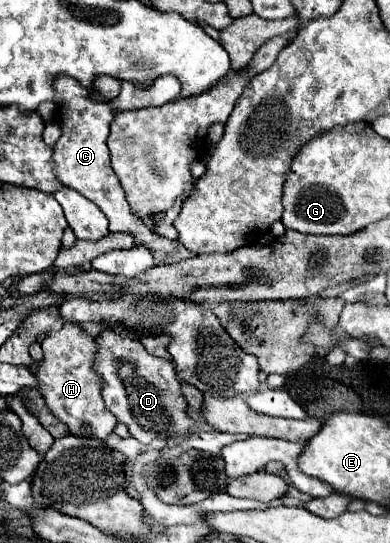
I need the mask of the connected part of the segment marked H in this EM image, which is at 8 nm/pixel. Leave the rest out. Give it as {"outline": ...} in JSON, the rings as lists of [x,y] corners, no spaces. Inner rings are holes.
{"outline":[[[64,323],[64,327],[56,333],[50,333],[42,341],[44,359],[38,363],[36,379],[42,385],[40,393],[46,399],[50,411],[68,425],[72,435],[78,437],[98,437],[106,439],[116,427],[116,417],[106,409],[100,395],[100,377],[92,369],[94,361],[94,337],[90,337],[80,325]]]}

